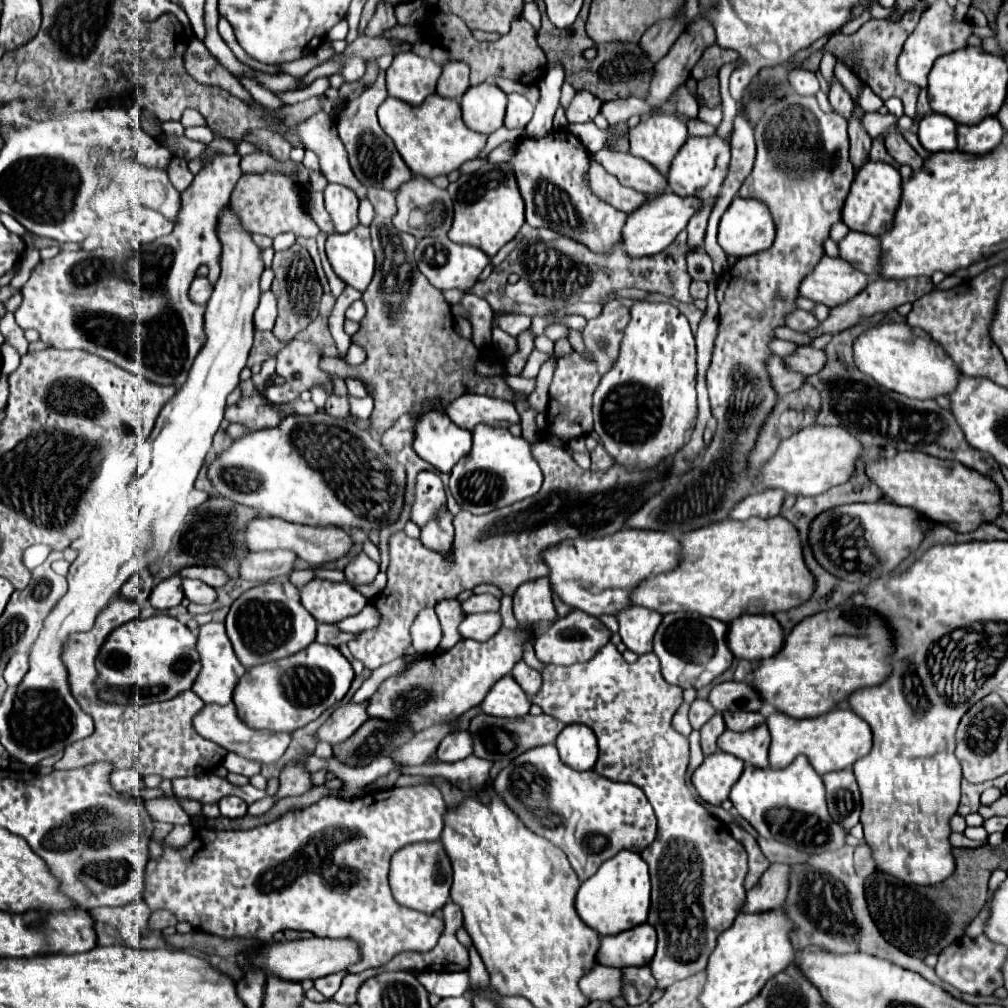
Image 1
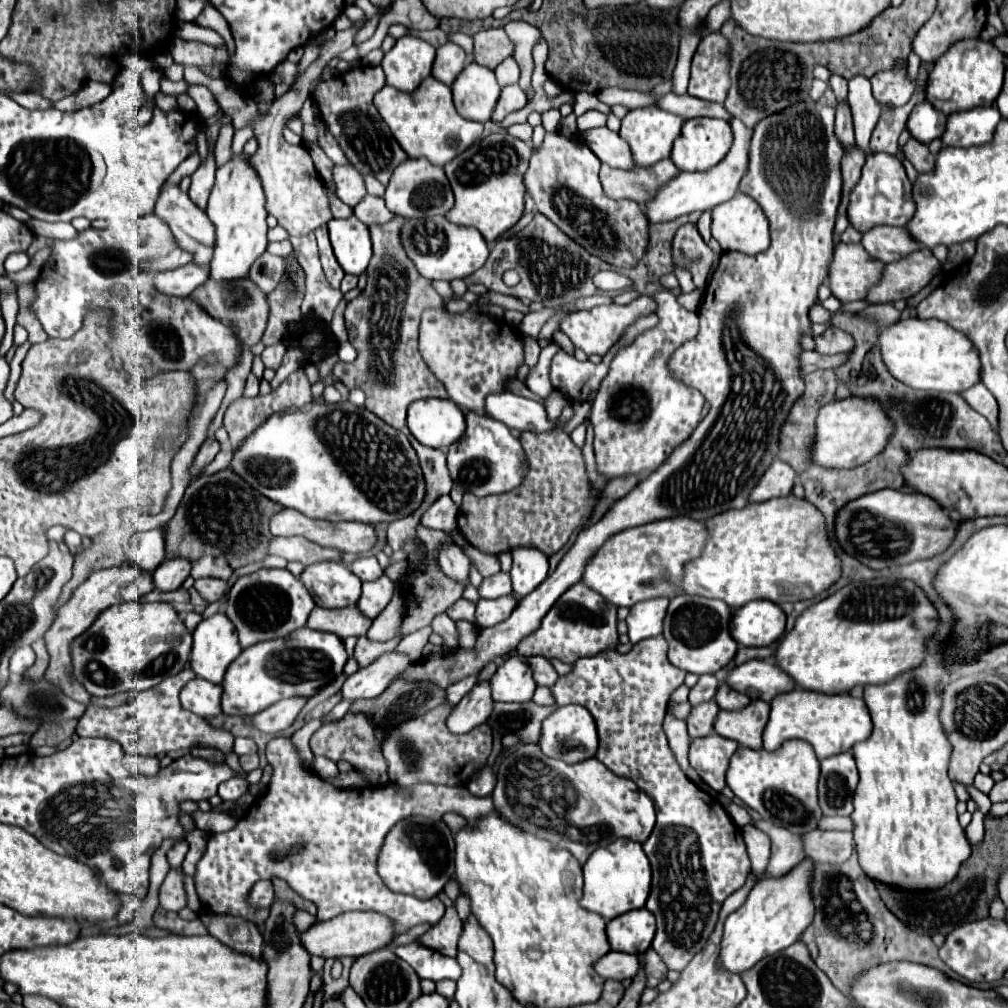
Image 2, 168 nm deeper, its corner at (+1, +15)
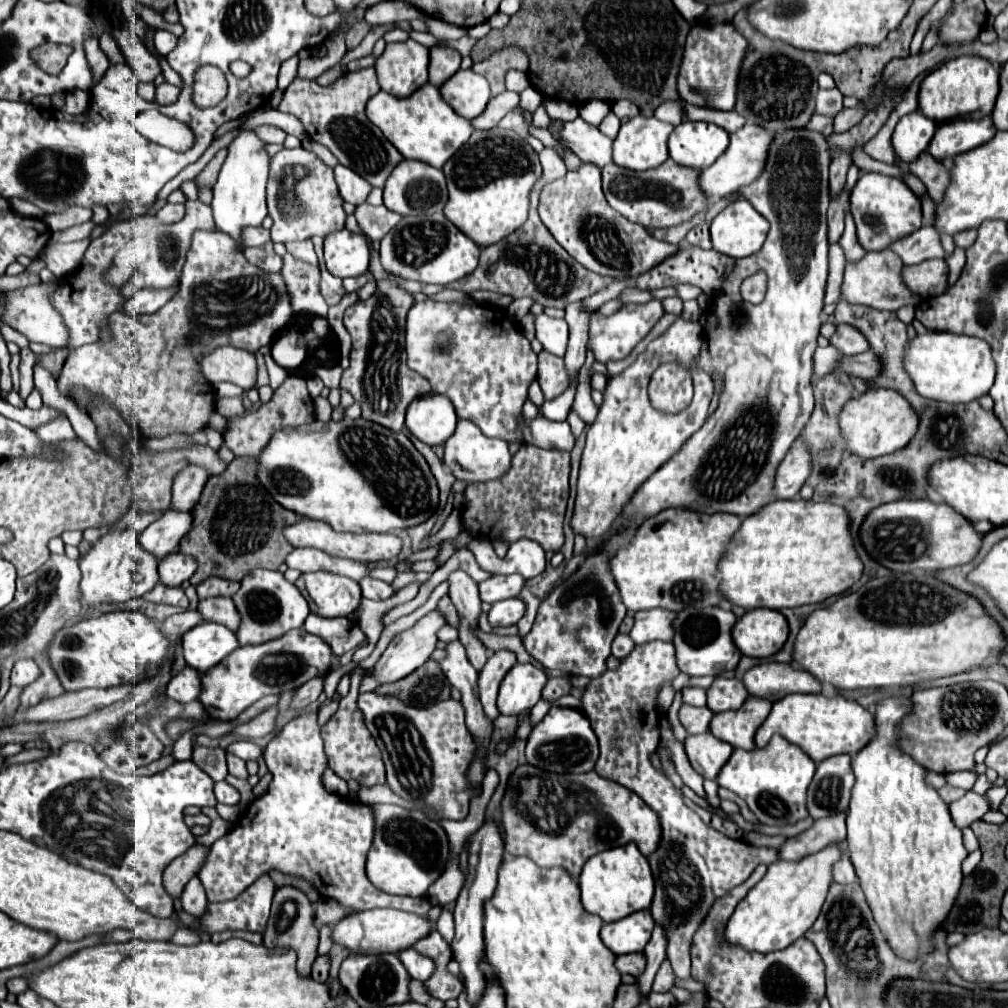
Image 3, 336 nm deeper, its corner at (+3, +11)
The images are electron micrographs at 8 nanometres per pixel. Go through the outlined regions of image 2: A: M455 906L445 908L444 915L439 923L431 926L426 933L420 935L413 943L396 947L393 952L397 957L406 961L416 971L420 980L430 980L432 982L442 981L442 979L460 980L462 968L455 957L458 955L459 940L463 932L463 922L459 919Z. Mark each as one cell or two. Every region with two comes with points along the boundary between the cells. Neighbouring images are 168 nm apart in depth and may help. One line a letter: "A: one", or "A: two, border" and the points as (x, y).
A: two, border (416, 940), (444, 955), (454, 957)

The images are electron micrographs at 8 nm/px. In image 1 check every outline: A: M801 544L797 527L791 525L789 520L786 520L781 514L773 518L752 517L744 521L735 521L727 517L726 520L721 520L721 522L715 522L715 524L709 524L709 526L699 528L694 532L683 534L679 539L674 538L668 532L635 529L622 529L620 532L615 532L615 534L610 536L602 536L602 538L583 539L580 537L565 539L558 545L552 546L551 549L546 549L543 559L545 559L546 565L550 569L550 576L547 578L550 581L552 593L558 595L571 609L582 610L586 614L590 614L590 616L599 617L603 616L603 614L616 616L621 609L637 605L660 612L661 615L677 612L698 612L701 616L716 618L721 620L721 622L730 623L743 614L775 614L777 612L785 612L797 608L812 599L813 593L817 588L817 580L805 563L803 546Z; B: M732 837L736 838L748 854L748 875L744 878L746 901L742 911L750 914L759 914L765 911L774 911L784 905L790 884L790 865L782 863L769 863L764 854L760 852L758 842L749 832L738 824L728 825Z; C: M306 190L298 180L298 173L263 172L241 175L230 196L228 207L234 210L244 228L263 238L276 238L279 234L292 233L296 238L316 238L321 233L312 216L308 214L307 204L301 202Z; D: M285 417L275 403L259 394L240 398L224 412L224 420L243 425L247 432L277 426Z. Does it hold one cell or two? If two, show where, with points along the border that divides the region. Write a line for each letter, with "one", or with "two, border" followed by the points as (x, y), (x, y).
A: two, border (678, 539), (681, 547), (681, 557), (677, 567), (645, 579), (629, 597), (634, 604)
B: two, border (770, 863), (757, 880), (757, 883), (747, 890)
C: one
D: one

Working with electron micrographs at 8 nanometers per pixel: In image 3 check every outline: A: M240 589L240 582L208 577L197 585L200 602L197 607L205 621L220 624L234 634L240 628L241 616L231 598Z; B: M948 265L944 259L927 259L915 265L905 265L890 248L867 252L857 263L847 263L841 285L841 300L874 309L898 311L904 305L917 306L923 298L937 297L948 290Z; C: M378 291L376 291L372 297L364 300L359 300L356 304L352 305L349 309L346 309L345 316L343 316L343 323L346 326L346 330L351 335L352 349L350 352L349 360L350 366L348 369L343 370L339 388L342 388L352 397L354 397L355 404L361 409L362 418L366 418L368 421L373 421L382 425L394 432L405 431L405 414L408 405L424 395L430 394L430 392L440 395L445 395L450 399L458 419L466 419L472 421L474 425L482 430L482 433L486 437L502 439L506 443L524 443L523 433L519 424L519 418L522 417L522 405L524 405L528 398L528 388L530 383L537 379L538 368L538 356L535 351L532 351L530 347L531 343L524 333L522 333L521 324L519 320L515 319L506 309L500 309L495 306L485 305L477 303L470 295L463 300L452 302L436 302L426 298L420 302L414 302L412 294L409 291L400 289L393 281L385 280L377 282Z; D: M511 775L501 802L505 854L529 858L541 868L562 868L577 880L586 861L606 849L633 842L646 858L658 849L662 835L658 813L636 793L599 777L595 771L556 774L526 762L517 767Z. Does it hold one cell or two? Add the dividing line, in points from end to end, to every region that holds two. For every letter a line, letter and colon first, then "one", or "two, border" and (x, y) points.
A: two, border (230, 598), (228, 596), (213, 596), (200, 600)
B: two, border (905, 266), (901, 273), (903, 281), (922, 298)
C: two, border (414, 302), (407, 310), (405, 316), (404, 349), (406, 363), (429, 382), (431, 391)
D: one

